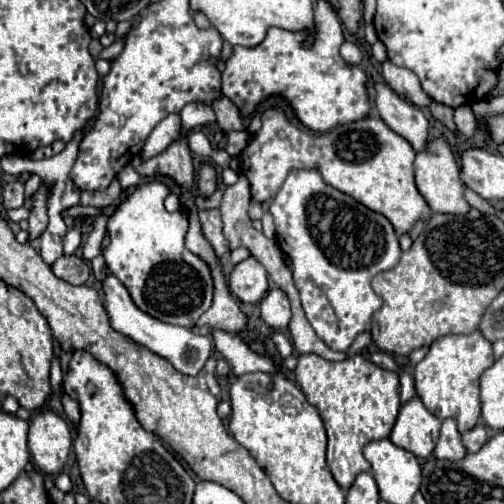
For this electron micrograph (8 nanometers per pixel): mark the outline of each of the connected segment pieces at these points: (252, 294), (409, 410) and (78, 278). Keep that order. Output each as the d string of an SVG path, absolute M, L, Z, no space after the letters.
M248 256L230 272L228 288L242 302L258 302L268 290L268 272L254 256Z
M416 396L400 406L390 440L408 452L414 452L418 458L428 458L436 448L438 432L440 420L432 416Z
M74 254L72 256L62 256L58 258L54 264L52 264L52 272L70 282L70 284L86 284L88 276L90 276L90 268L88 264L82 260L82 258L76 258Z

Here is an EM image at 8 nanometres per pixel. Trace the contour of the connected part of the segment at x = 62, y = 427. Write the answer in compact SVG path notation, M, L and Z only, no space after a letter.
M48 408L36 412L28 430L28 448L34 464L42 472L56 476L68 458L70 446L70 428L64 418Z

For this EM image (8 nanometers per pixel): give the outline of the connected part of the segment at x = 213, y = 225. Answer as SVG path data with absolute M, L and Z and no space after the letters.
M218 208L214 210L198 210L198 218L202 224L202 234L206 242L214 248L214 254L220 258L222 254L230 252L230 246L226 244L226 236L222 232L222 216Z

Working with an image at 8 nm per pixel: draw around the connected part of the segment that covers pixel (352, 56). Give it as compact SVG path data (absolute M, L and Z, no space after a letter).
M344 42L340 48L340 56L348 62L348 64L360 64L362 60L362 52L354 42Z

